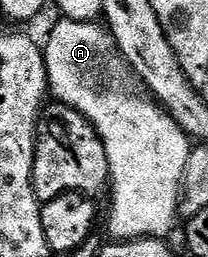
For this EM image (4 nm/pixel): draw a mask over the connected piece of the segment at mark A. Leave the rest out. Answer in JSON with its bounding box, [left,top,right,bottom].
[43,17,191,241]

